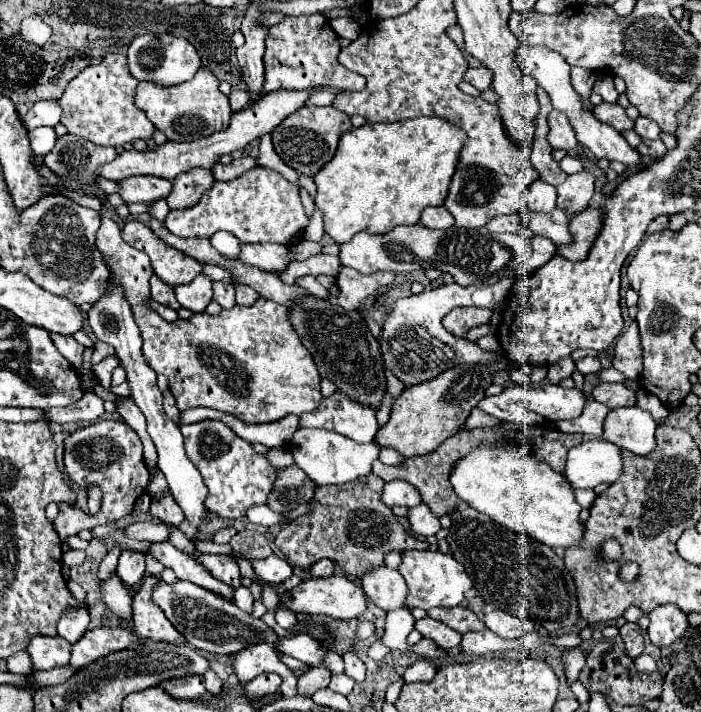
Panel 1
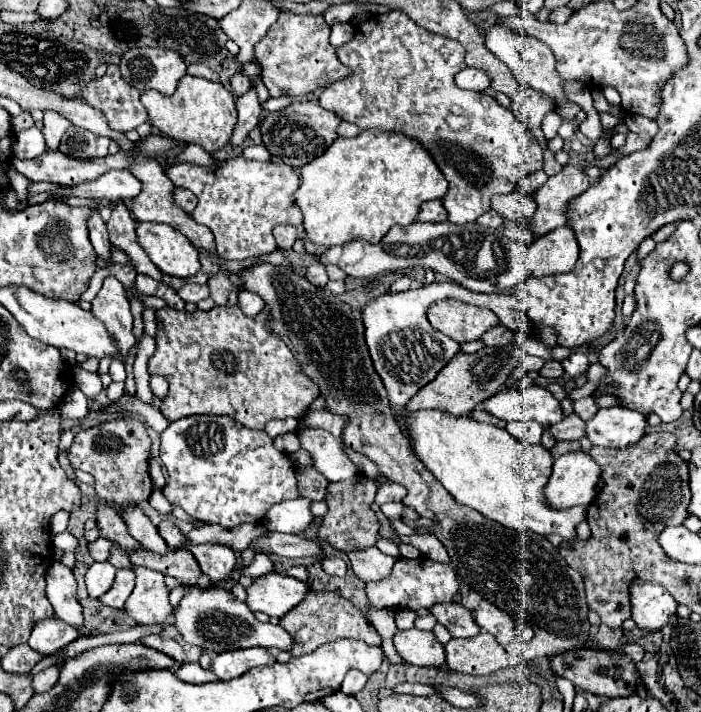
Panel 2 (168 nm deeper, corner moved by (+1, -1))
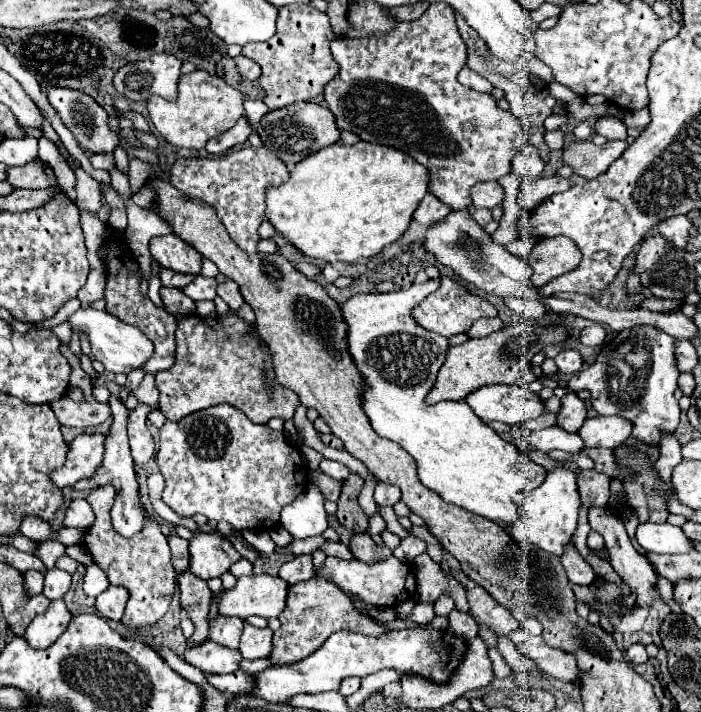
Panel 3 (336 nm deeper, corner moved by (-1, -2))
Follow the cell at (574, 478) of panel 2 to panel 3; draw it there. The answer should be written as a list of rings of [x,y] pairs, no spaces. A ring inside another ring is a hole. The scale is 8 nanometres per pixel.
[[[556,468],[546,474],[546,480],[536,490],[524,494],[524,502],[520,506],[520,518],[512,524],[506,524],[504,530],[512,538],[516,538],[524,548],[534,546],[552,556],[562,556],[564,546],[572,540],[578,520],[580,496],[576,490],[576,472],[566,468]]]

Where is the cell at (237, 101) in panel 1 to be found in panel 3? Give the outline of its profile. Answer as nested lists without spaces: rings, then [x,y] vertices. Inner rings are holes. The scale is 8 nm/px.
[[[238,56],[238,58],[234,58],[234,62],[236,62],[242,78],[246,78],[246,80],[258,80],[258,76],[260,76],[260,66],[258,66],[254,60],[248,60],[248,58],[244,58],[244,56]]]

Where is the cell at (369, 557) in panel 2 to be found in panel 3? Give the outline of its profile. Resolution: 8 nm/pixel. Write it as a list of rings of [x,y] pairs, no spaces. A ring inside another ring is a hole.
[[[352,534],[350,538],[350,548],[354,550],[354,556],[362,562],[378,562],[380,558],[392,556],[392,550],[386,546],[376,546],[374,540],[368,534]]]

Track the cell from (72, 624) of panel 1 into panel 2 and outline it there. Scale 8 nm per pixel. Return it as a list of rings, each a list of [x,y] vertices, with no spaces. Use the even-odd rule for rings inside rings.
[[[56,561],[54,565],[50,565],[46,575],[46,595],[56,611],[56,619],[80,631],[84,627],[84,617],[82,605],[76,599],[76,579],[72,569]]]

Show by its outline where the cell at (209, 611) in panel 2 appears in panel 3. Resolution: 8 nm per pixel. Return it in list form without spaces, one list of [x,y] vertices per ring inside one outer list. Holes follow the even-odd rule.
[[[218,616],[216,620],[210,622],[208,638],[212,638],[214,642],[220,642],[222,646],[238,648],[238,642],[240,642],[240,636],[242,636],[242,626],[244,626],[244,622],[240,618]]]

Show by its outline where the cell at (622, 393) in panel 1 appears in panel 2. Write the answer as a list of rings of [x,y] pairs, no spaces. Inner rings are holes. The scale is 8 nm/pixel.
[[[590,395],[590,397],[584,397],[584,399],[578,399],[574,403],[574,413],[578,413],[582,419],[590,419],[598,413],[598,405],[596,405],[596,395]]]

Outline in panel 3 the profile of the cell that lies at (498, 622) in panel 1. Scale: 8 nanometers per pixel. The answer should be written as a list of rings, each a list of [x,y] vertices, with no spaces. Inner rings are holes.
[[[474,586],[466,590],[468,602],[470,602],[470,612],[476,620],[482,624],[490,626],[496,634],[510,634],[512,630],[518,628],[518,622],[512,618],[506,606],[498,604],[482,586]]]

